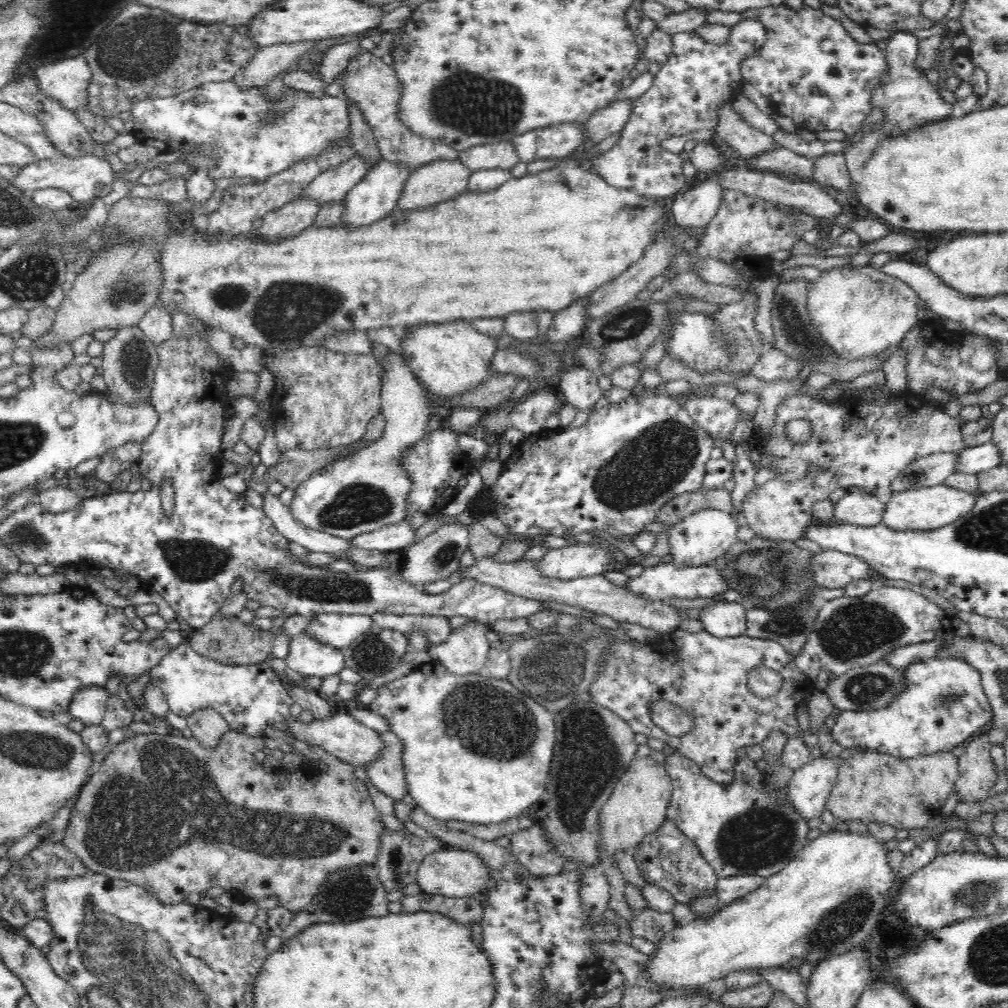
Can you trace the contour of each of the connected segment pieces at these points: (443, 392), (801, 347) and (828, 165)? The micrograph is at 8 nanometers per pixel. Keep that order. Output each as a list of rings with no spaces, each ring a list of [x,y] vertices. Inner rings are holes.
[[[454,319],[452,322],[428,323],[411,328],[409,338],[401,341],[403,358],[414,372],[426,392],[442,399],[459,399],[482,384],[492,380],[492,360],[498,352],[495,340],[478,332],[469,319]]]
[[[797,277],[778,284],[774,289],[770,320],[776,340],[776,350],[784,352],[788,358],[806,362],[810,367],[810,372],[830,375],[837,383],[842,382],[845,387],[850,389],[852,389],[850,384],[858,377],[875,371],[883,371],[885,359],[879,358],[879,355],[872,354],[858,359],[844,359],[830,345],[826,344],[820,335],[817,324],[814,324],[809,317],[808,291],[810,287],[810,281],[804,277]]]
[[[824,152],[822,156],[812,161],[814,161],[814,172],[811,179],[813,182],[830,184],[835,188],[836,193],[848,190],[851,176],[843,153]]]

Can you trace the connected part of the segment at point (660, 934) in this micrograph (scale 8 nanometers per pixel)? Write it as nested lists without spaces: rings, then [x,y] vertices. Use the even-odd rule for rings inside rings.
[[[647,903],[643,908],[632,908],[627,926],[632,938],[644,938],[656,945],[679,925],[672,911],[659,912]]]

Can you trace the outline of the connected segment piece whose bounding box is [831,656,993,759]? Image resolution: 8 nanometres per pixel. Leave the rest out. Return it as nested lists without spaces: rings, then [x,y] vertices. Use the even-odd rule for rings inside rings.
[[[954,656],[929,658],[911,664],[905,669],[907,689],[888,707],[878,710],[845,710],[837,715],[831,735],[838,744],[838,750],[851,746],[867,746],[872,751],[884,752],[892,756],[911,759],[912,756],[924,756],[934,752],[950,752],[960,742],[971,739],[981,732],[993,718],[993,708],[984,692],[980,672],[971,664]]]

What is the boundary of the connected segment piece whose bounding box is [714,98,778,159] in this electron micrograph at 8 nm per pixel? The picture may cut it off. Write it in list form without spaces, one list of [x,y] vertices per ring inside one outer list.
[[[732,98],[724,100],[716,110],[717,126],[714,132],[716,142],[725,149],[732,148],[742,159],[778,147],[773,136],[754,128],[734,109],[733,101]]]

